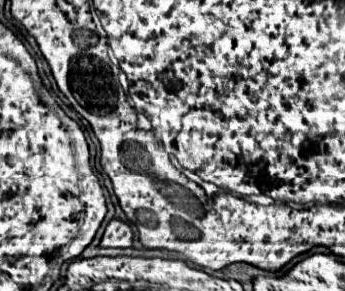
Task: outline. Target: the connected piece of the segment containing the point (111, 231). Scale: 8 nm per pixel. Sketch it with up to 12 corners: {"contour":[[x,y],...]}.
{"contour":[[121,219],[105,227],[101,247],[131,247],[131,227]]}

